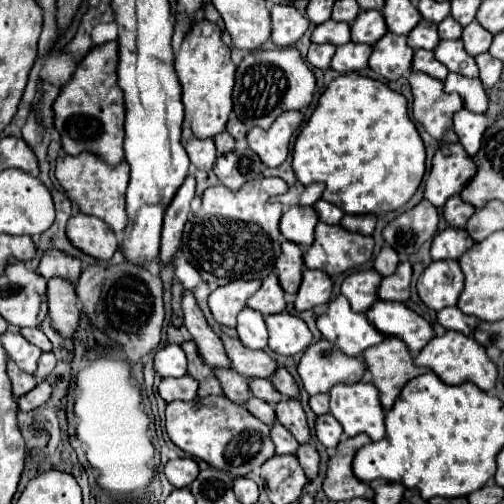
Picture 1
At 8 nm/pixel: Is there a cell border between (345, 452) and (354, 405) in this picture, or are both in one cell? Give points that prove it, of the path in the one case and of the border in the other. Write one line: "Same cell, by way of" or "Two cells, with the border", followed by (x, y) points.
Two cells, with the border (344, 435), (356, 436), (360, 433), (365, 433), (366, 435), (370, 436), (371, 442)

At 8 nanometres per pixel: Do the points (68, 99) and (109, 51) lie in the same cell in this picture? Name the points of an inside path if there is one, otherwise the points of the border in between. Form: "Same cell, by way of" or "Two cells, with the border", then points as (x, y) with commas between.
Same cell, by way of (75, 88)

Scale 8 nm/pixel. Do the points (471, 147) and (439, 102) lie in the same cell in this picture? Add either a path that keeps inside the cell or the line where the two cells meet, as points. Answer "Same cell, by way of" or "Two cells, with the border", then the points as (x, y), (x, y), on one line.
Two cells, with the border (459, 142), (456, 132), (453, 128), (453, 116), (458, 111), (460, 111), (460, 109), (462, 109), (463, 106)

